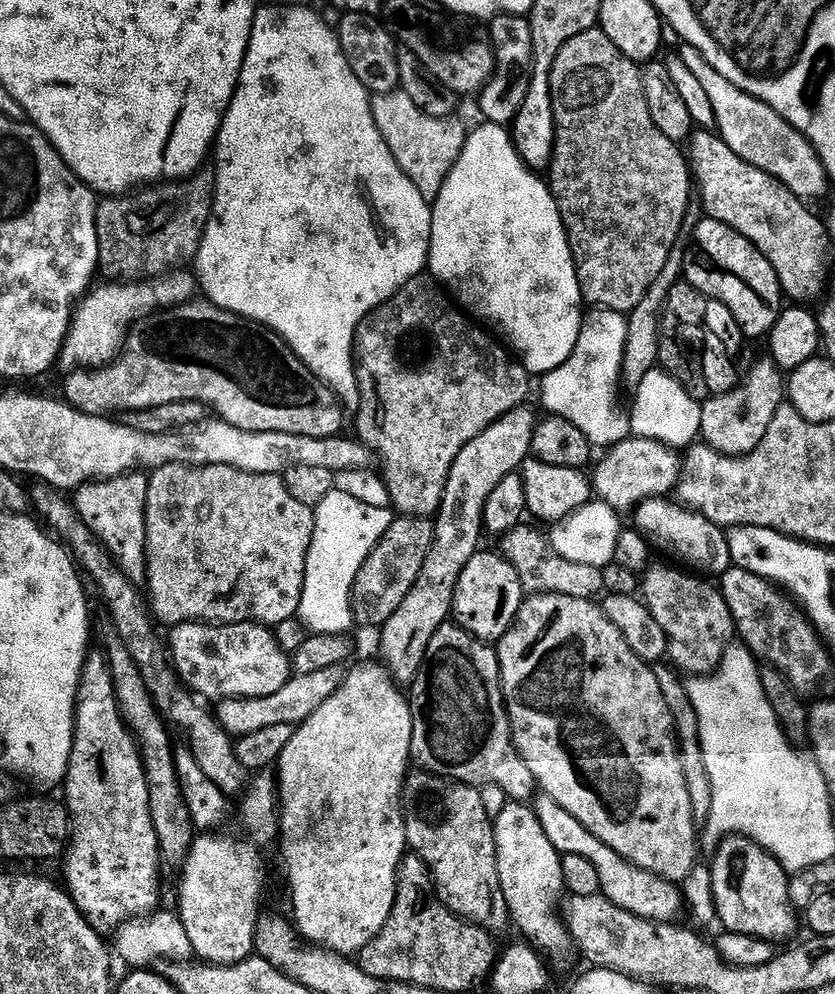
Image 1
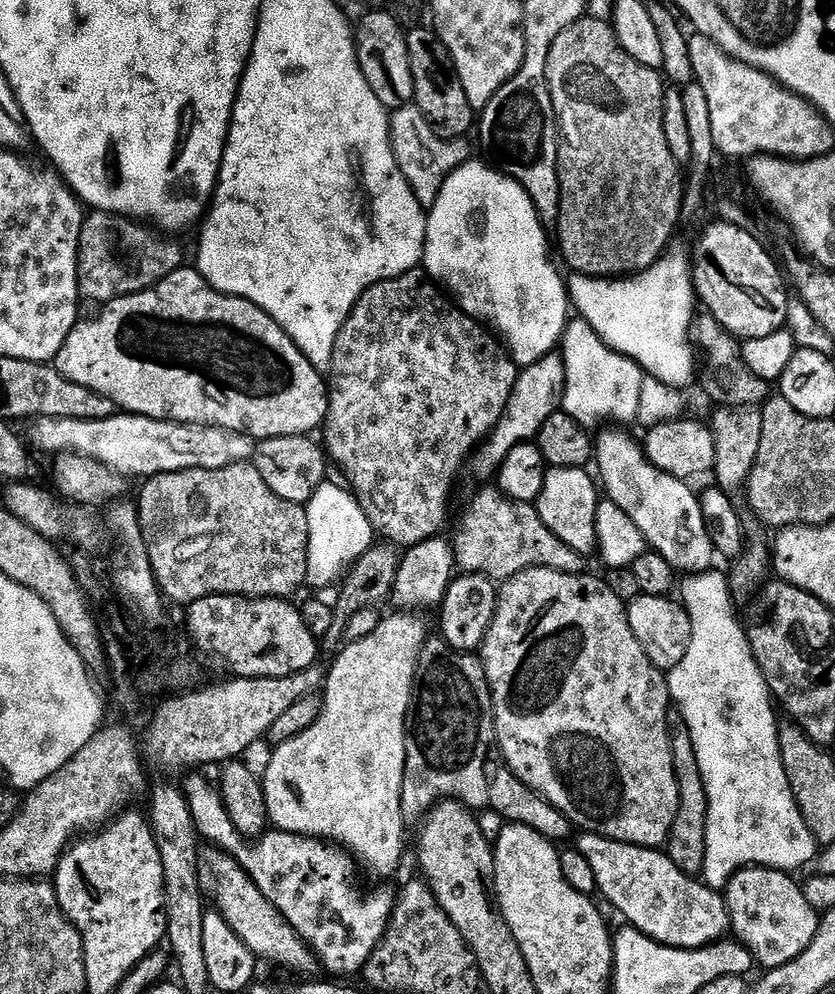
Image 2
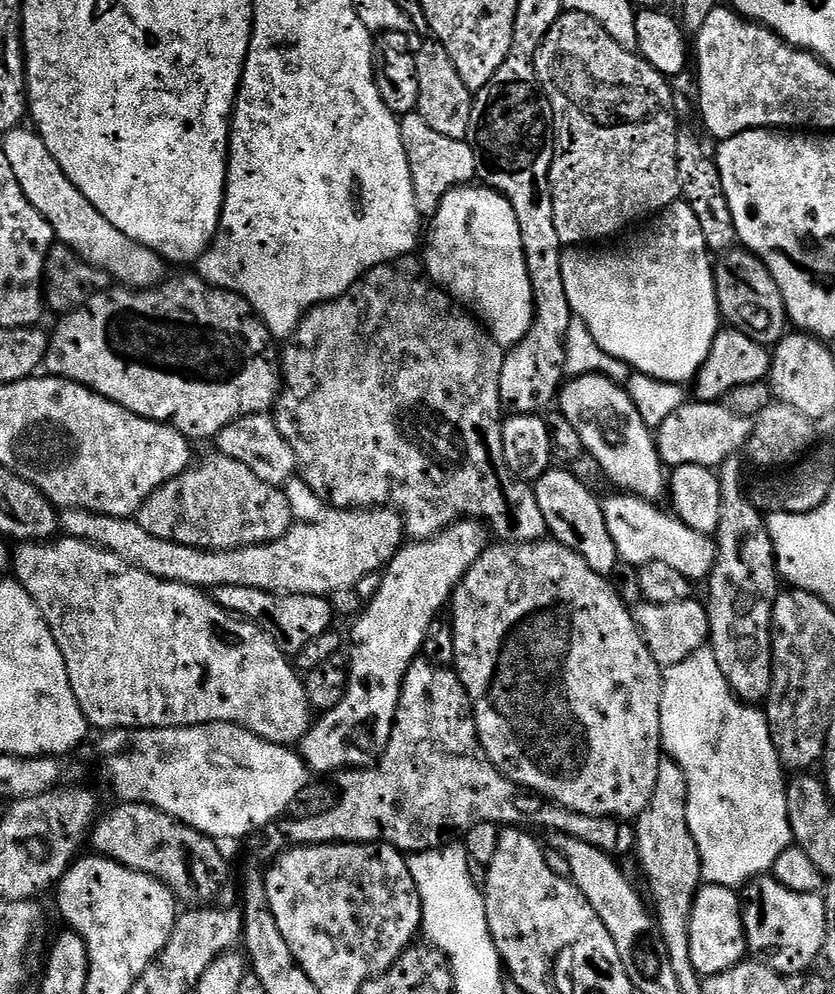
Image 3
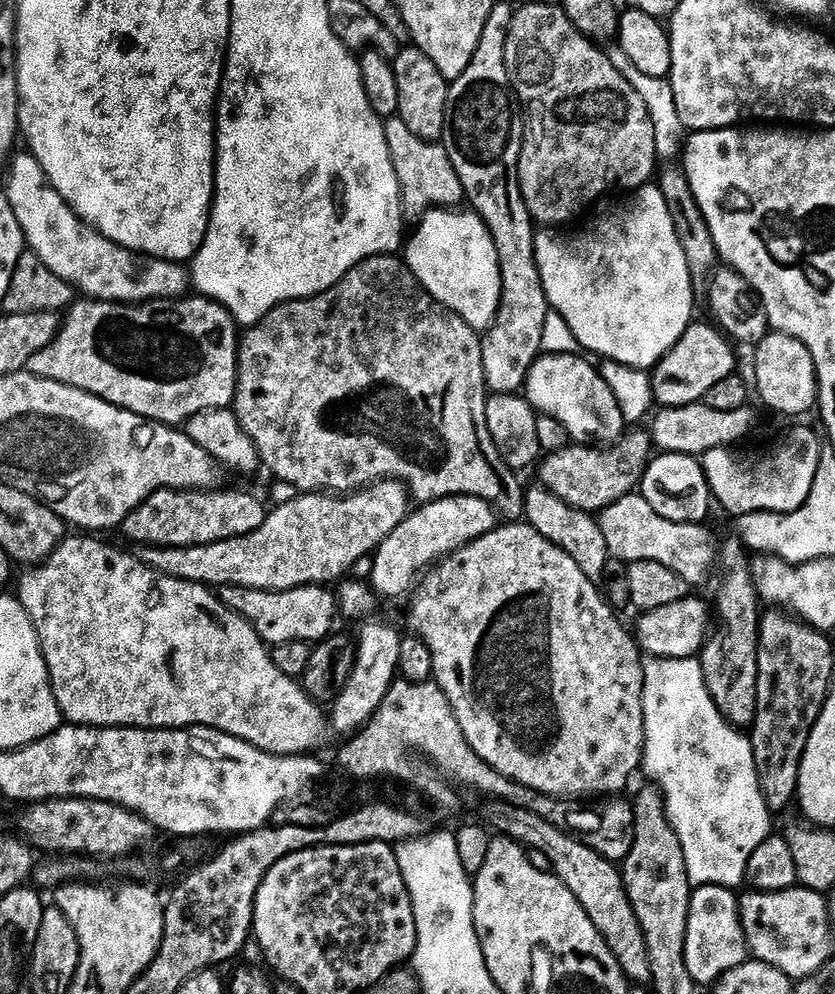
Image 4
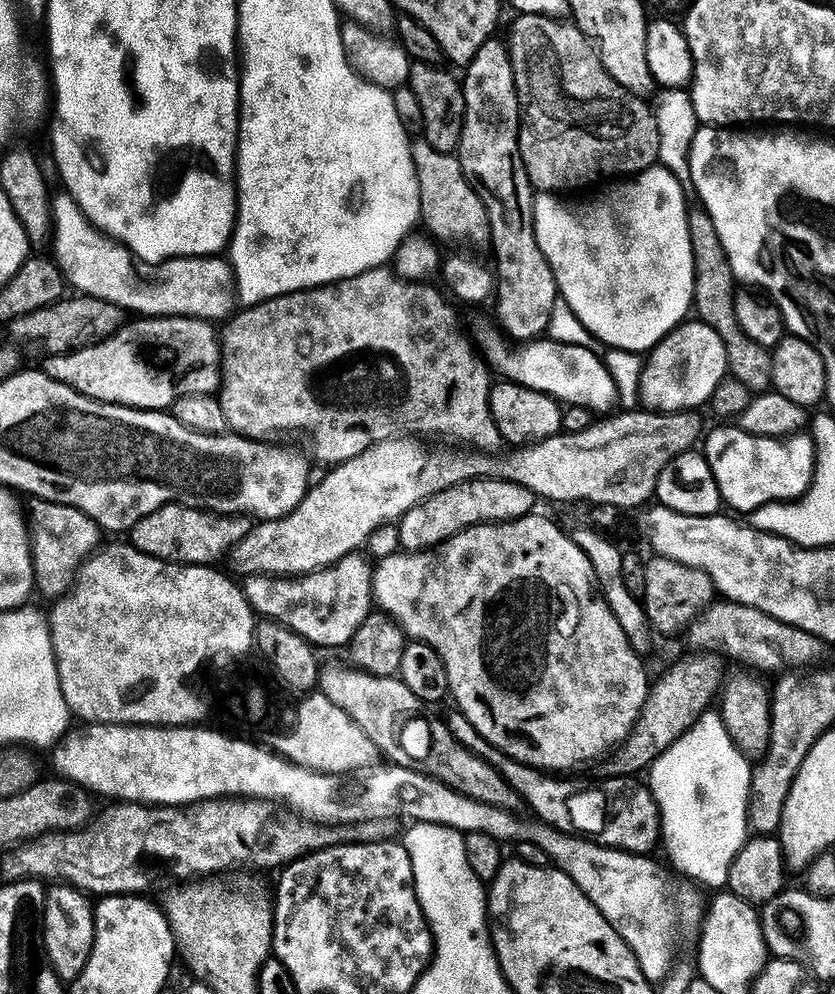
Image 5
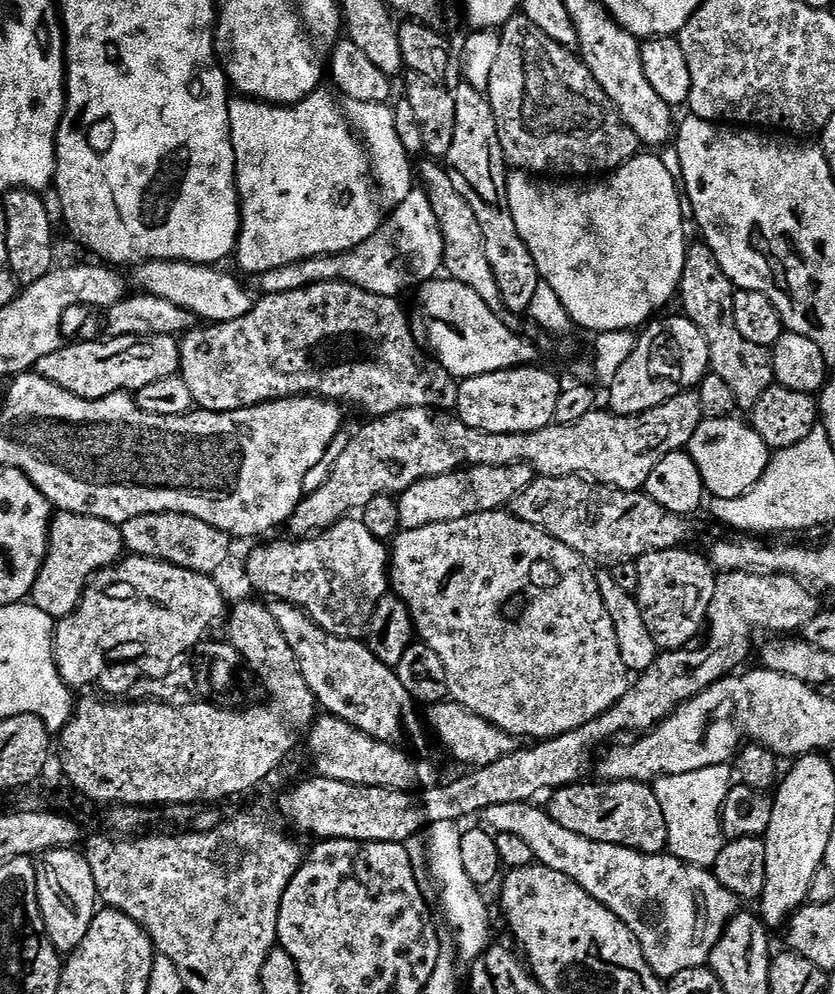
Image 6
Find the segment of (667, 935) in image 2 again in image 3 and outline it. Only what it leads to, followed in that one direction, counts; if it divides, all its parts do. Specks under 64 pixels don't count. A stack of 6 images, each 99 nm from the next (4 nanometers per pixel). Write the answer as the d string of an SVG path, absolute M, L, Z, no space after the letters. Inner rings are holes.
M704 884L691 903L687 931L692 935L688 938L688 957L700 978L722 974L745 959L748 939L744 937L742 900L736 895L733 889L723 888L721 884Z

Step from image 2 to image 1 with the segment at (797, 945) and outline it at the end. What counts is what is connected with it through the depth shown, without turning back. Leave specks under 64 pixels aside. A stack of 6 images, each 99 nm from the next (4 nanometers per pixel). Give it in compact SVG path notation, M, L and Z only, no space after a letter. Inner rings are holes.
M733 834L724 837L720 845L714 849L713 860L710 860L710 867L713 880L713 901L716 903L716 915L719 923L727 931L737 932L753 936L759 940L777 942L784 940L796 928L797 909L793 907L789 884L789 873L779 864L770 852L760 845L755 844L748 836Z

